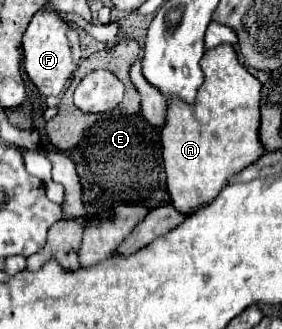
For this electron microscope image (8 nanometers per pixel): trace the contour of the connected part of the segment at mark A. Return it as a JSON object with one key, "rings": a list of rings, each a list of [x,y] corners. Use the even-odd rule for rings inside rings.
{"rings":[[[228,44],[206,50],[200,66],[206,78],[198,90],[196,104],[184,104],[174,98],[160,134],[172,206],[184,214],[192,214],[212,202],[234,174],[264,154],[258,134],[262,84],[238,62],[234,48]]]}

